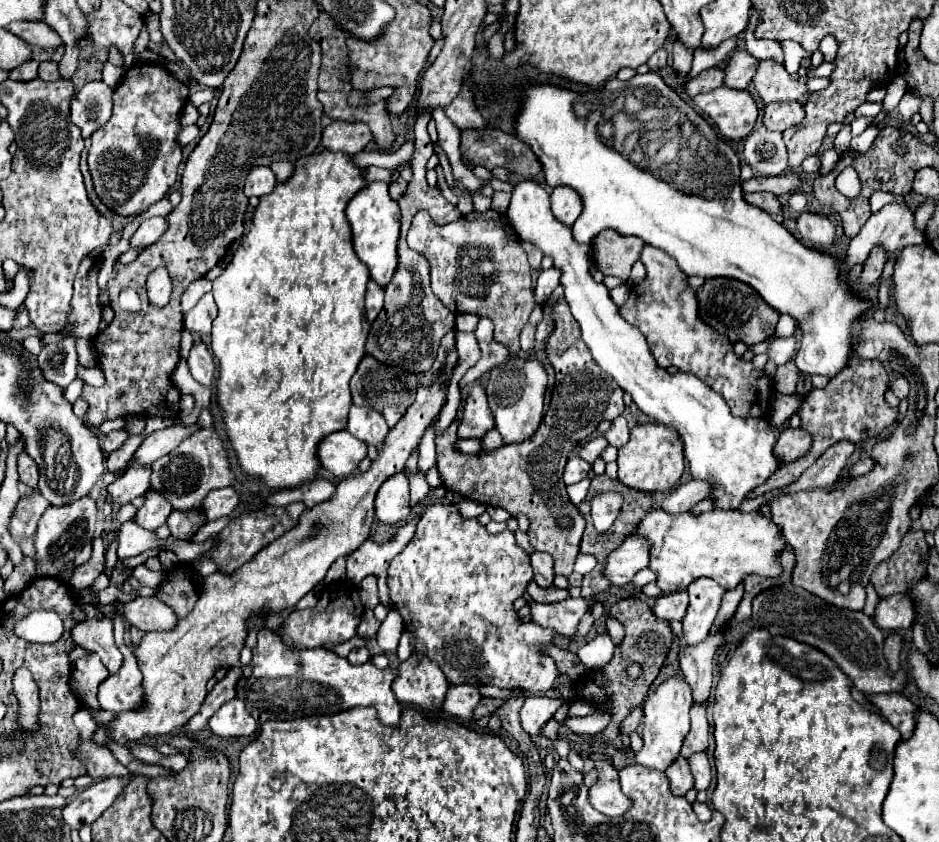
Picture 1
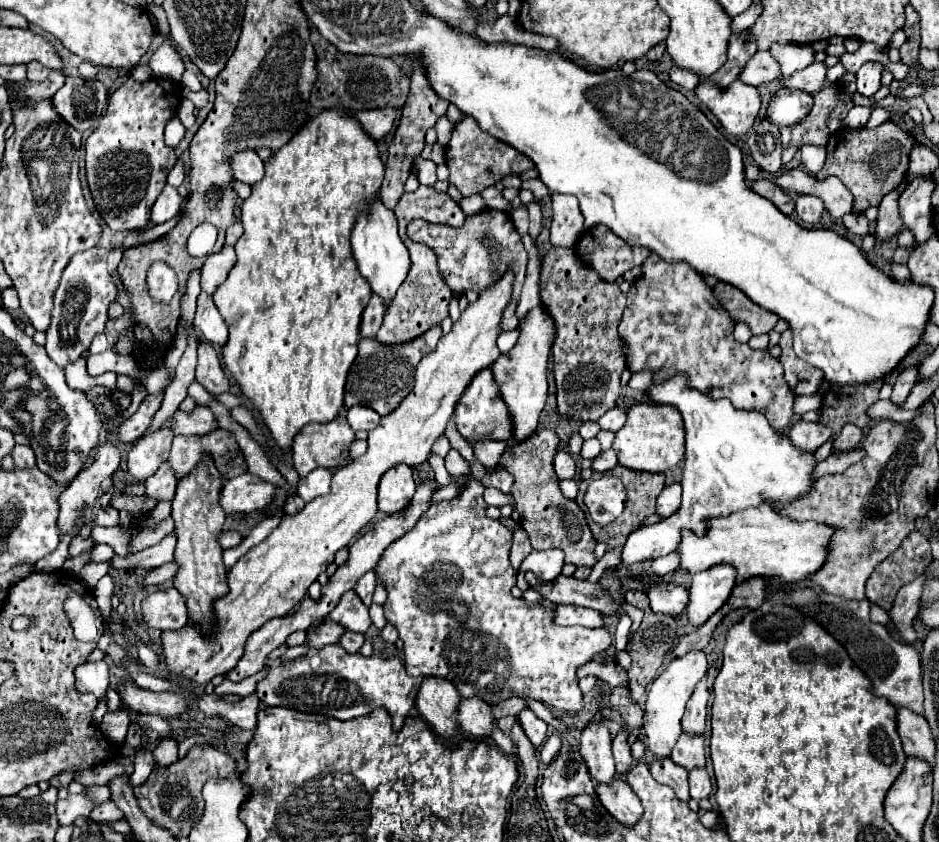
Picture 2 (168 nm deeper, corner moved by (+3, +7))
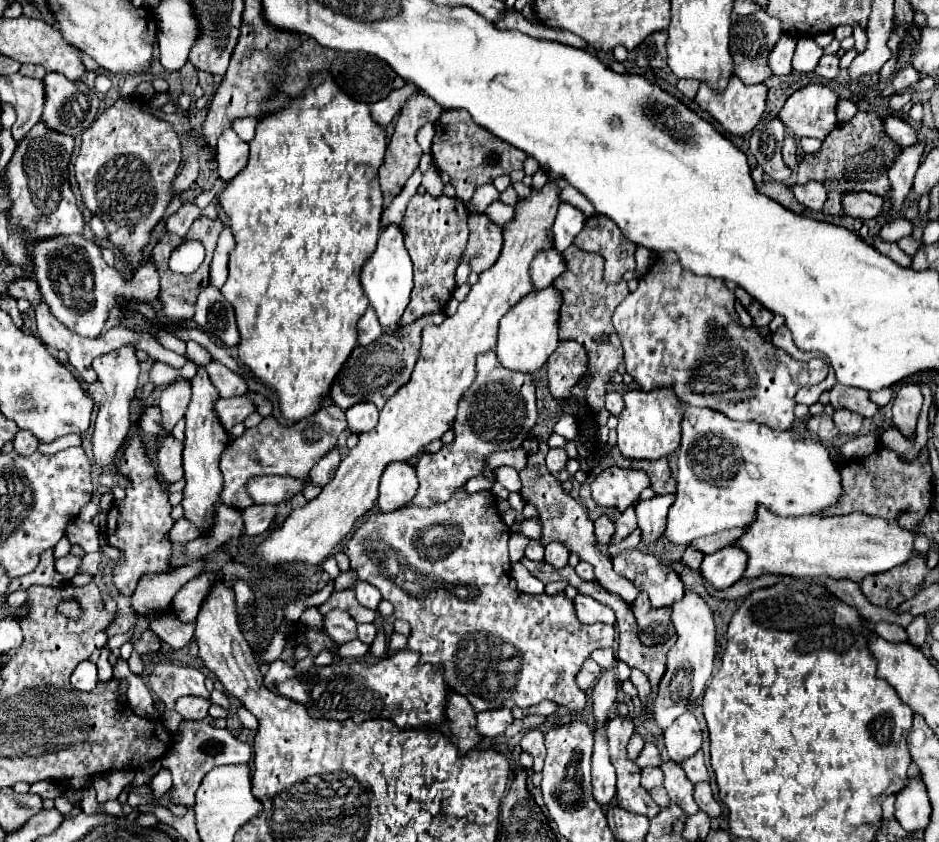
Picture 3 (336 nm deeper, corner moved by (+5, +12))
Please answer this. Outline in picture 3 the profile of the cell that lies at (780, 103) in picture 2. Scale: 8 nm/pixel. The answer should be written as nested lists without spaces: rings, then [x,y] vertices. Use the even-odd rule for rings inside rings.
[[[805,85],[795,91],[779,111],[779,119],[795,137],[825,139],[837,125],[837,95],[827,85]]]

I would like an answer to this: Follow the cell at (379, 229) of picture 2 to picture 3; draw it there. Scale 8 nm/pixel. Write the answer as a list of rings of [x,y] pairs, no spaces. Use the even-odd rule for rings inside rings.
[[[387,225],[377,241],[375,251],[367,259],[367,263],[361,267],[361,285],[365,295],[371,301],[371,307],[377,311],[377,317],[381,321],[381,327],[385,333],[395,333],[399,329],[399,319],[409,303],[411,295],[411,283],[413,279],[413,267],[411,267],[411,257],[409,251],[403,243],[403,235],[397,225]]]

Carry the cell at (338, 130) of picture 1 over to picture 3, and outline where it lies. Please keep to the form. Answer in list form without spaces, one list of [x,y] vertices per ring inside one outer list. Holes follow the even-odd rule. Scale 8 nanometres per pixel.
[[[407,83],[407,87],[399,89],[399,91],[391,91],[391,95],[387,95],[387,99],[381,99],[379,103],[371,105],[371,117],[377,125],[385,127],[391,123],[391,119],[401,111],[405,99],[409,99],[415,93],[415,85]]]

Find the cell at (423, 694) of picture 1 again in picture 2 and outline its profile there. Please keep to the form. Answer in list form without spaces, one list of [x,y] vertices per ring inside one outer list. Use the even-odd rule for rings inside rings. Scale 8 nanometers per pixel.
[[[429,676],[423,680],[419,694],[417,694],[417,710],[419,714],[431,724],[431,728],[447,738],[453,740],[459,736],[461,726],[457,724],[457,704],[461,696],[449,680],[441,680]]]

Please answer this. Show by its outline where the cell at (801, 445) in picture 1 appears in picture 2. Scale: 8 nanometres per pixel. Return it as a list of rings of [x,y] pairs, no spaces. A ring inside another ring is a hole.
[[[797,420],[791,428],[789,428],[789,440],[809,452],[815,452],[819,446],[823,446],[829,438],[831,438],[831,430],[825,424],[817,424],[817,422],[805,422],[805,420]]]

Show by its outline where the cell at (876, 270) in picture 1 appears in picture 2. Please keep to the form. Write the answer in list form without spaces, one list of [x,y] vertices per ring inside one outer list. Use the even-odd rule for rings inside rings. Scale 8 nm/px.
[[[905,178],[905,180],[897,186],[897,190],[889,192],[889,194],[881,200],[881,204],[879,204],[879,216],[877,216],[875,232],[877,232],[877,236],[879,236],[883,242],[887,242],[891,236],[895,236],[895,234],[903,228],[901,216],[899,216],[899,212],[897,212],[897,196],[901,196],[901,192],[907,188],[907,184],[909,184],[909,178]]]

